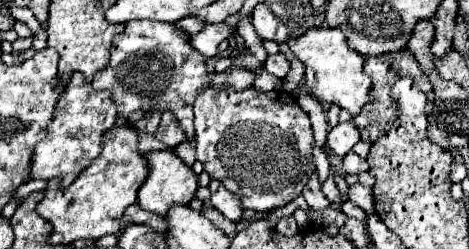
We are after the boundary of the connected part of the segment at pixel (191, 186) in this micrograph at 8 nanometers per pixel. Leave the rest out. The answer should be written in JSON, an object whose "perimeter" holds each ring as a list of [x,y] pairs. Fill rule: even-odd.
{"perimeter":[[[172,150],[148,152],[146,158],[148,158],[148,164],[152,168],[150,168],[148,180],[142,184],[142,188],[138,192],[138,206],[142,210],[148,210],[148,212],[154,212],[154,214],[160,214],[160,216],[168,214],[168,210],[174,204],[186,206],[198,190],[198,176],[194,174],[194,170],[190,166],[186,166]]]}

